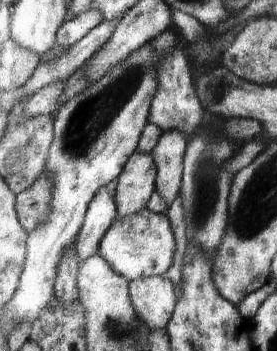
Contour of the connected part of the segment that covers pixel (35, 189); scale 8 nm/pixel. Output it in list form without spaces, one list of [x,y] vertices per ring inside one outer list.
[[[52,174],[42,176],[27,191],[18,194],[18,212],[27,231],[33,233],[49,217],[55,199],[55,179]]]

